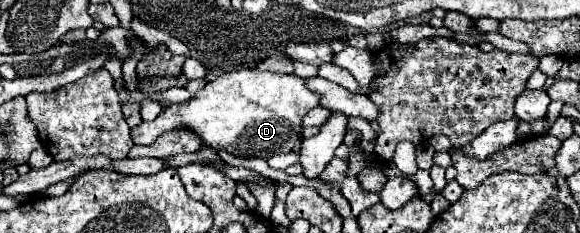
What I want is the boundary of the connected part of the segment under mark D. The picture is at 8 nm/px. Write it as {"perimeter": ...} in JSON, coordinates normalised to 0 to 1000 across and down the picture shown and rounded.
{"perimeter":[[[412,296],[384,313],[336,399],[333,425],[281,459],[267,519],[247,519],[226,562],[229,614],[260,622],[278,571],[302,545],[326,545],[350,622],[391,648],[419,682],[457,682],[460,665],[498,657],[519,597],[519,502],[550,451],[550,408],[533,391],[519,330]]]}

